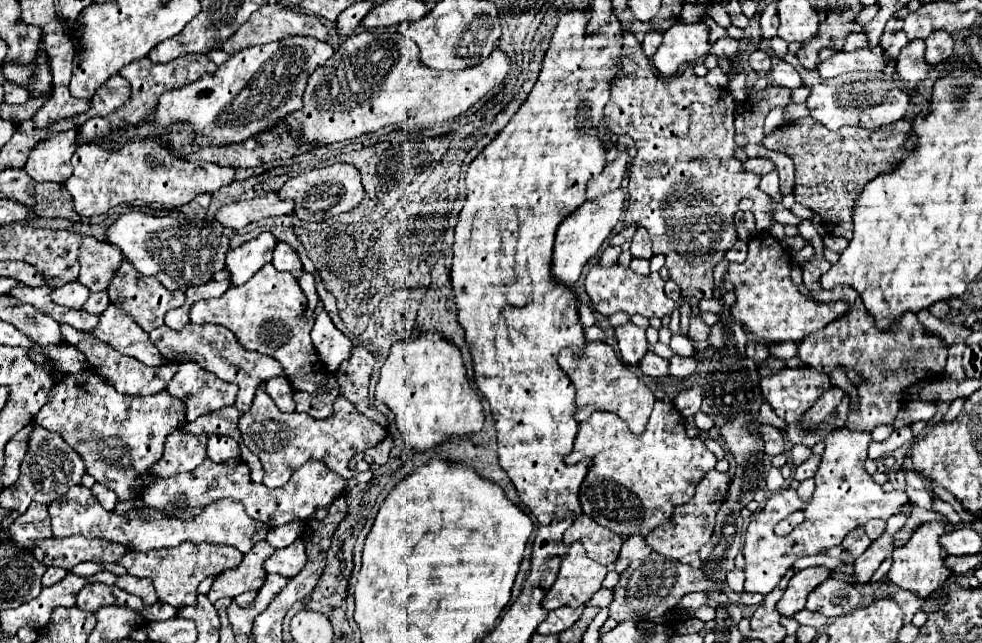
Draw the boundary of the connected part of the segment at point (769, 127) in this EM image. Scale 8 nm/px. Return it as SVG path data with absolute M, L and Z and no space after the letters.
M776 107L767 114L764 123L764 134L771 134L776 128L784 124L783 113L783 107Z

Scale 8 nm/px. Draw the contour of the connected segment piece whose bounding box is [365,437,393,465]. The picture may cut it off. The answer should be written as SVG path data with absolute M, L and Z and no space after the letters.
M385 437L377 447L367 449L365 455L367 455L369 461L373 461L373 463L377 463L377 465L385 465L387 459L389 459L391 449L393 449L393 441L391 441L391 437Z

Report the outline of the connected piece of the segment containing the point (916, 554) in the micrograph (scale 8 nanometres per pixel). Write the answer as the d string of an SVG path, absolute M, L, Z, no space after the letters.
M931 521L931 523L921 525L903 547L897 547L893 551L893 567L885 579L901 589L915 593L919 599L929 599L937 591L941 591L943 585L951 577L951 569L947 569L947 565L943 565L943 561L949 557L949 553L939 543L939 535L943 535L943 531L945 531L945 527L941 521Z

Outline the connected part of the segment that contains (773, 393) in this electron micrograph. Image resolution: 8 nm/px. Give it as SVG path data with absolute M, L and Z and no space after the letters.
M781 369L773 375L761 377L761 393L763 399L771 405L771 409L777 413L777 417L781 417L783 421L787 421L791 425L791 441L793 443L803 443L803 433L809 433L809 429L805 431L801 427L801 417L805 411L809 411L813 407L813 403L823 395L823 391L831 389L829 377L821 375L813 369Z

